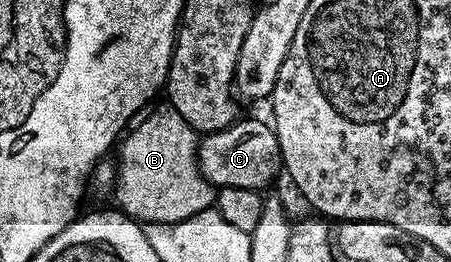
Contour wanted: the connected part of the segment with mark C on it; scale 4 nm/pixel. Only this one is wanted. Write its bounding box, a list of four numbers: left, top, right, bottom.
[197,119,282,190]

